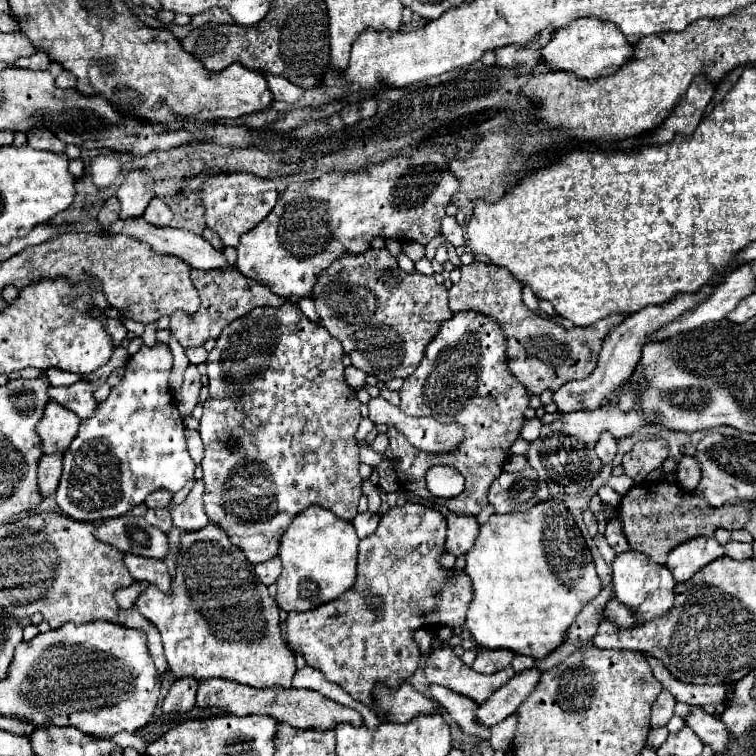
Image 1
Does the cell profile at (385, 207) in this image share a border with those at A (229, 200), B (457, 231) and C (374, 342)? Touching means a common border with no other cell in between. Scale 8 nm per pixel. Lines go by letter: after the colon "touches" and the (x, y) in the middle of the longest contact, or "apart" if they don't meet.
A: touches (260, 221)
B: touches (440, 223)
C: touches (332, 262)

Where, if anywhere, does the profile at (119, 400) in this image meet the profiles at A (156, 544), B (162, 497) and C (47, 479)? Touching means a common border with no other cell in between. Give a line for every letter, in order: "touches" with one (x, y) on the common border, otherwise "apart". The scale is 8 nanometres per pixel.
A: touches (111, 518)
B: touches (157, 490)
C: touches (60, 475)

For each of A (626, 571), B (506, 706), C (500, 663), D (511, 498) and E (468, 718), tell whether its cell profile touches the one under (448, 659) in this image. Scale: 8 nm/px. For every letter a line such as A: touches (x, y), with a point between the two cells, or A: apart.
A: apart
B: touches (496, 690)
C: touches (488, 673)
D: apart
E: touches (456, 692)

